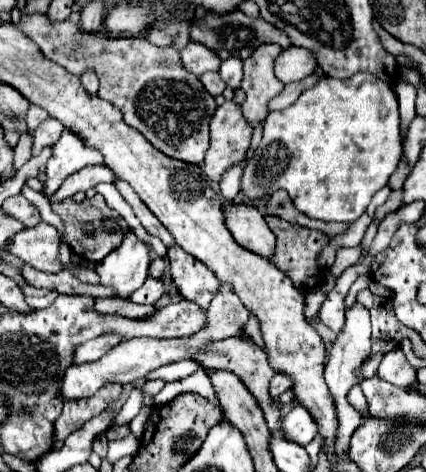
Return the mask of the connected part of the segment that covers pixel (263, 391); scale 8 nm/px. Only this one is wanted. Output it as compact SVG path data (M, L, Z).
M233 336L229 340L225 338L225 340L211 342L207 348L193 354L193 360L197 360L203 368L227 368L227 370L235 372L243 380L243 384L249 388L249 392L255 396L259 408L265 414L265 420L267 420L267 426L269 426L271 434L277 436L277 438L285 438L283 426L281 426L281 410L275 404L275 400L271 398L271 394L269 394L269 382L275 376L275 370L269 366L265 350L261 350L257 344L249 344L249 340L241 340L241 338Z

